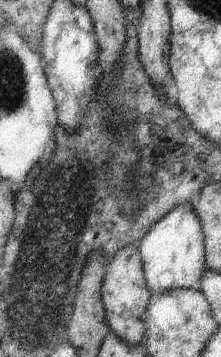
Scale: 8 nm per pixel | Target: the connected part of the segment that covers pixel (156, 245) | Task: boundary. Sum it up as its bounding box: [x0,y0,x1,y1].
[138,207,204,296]

